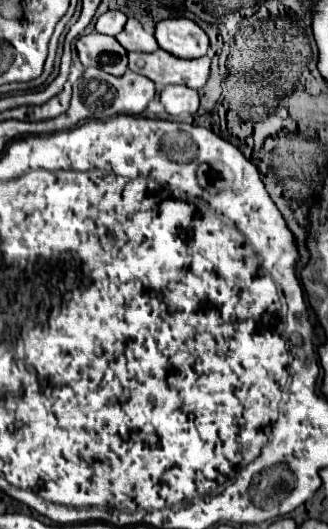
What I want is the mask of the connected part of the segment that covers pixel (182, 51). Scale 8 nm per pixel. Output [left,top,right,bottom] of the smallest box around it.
[156,18,208,58]

